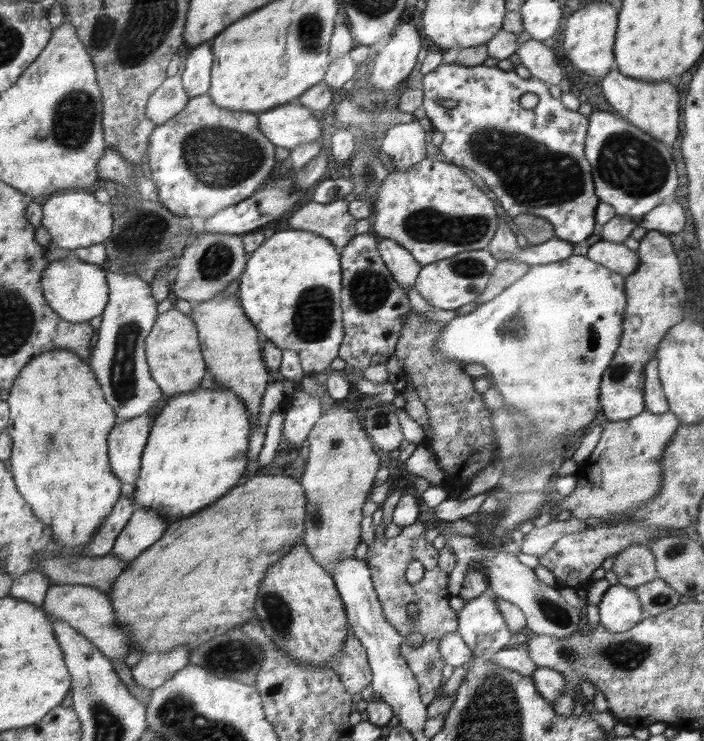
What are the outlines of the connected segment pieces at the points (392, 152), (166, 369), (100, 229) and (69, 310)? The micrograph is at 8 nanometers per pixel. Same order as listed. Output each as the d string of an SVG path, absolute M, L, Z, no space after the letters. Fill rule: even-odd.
M416 118L387 130L380 150L391 158L394 171L406 171L426 158L426 132Z
M173 307L162 314L158 313L150 333L145 340L145 357L152 379L158 384L164 396L192 392L200 387L206 374L206 364L198 346L196 325L190 316Z
M87 190L63 191L52 195L52 198L41 201L42 226L50 233L52 242L60 248L83 249L87 246L99 245L106 241L114 229L115 205L98 204L96 198Z
M76 256L53 261L43 274L43 294L52 310L70 322L89 321L94 316L102 316L110 300L106 268L80 260Z

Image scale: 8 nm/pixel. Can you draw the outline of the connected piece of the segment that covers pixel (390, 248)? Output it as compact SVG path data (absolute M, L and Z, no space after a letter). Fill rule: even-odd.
M380 238L379 250L388 270L394 275L396 282L404 288L404 291L407 292L415 286L417 276L423 266L416 262L411 252L390 238Z

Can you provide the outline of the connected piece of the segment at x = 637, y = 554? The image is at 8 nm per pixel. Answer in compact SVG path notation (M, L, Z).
M647 545L628 546L616 554L611 572L618 576L619 584L634 589L656 579L654 555Z

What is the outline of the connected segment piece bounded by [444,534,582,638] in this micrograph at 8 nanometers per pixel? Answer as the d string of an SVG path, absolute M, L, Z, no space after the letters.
M446 536L444 547L450 547L456 555L456 566L452 569L450 589L452 596L457 596L464 583L464 575L468 567L476 567L488 575L489 593L516 604L522 609L526 618L526 626L539 634L550 634L556 638L568 638L582 624L580 610L570 606L559 593L559 587L551 587L542 582L534 574L534 569L522 564L517 554L510 553L504 548L488 548L482 546L471 536Z

